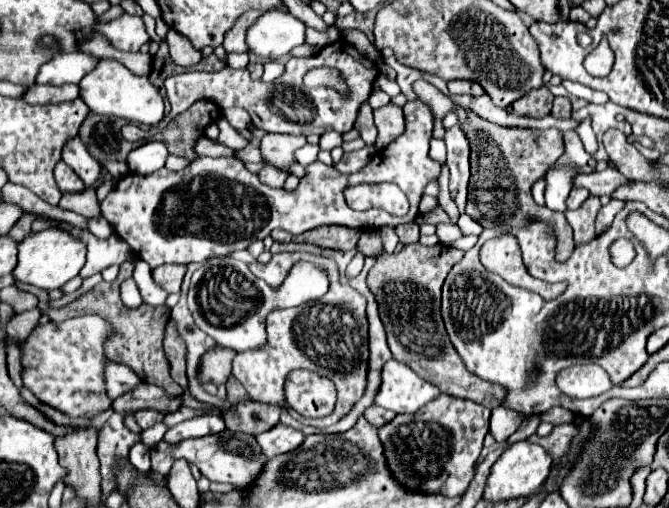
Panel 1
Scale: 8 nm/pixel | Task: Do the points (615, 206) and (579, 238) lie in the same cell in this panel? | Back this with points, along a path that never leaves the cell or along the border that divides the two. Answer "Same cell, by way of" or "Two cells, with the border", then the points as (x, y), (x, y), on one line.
Two cells, with the border (597, 235), (597, 232), (595, 231), (595, 219), (598, 215), (598, 212), (600, 211), (601, 206)

